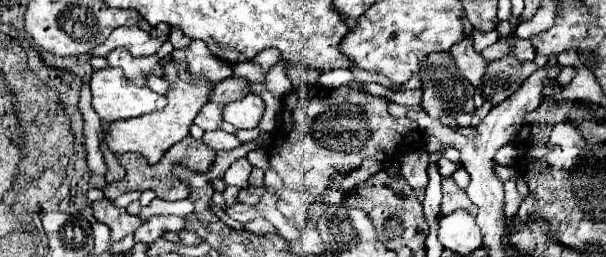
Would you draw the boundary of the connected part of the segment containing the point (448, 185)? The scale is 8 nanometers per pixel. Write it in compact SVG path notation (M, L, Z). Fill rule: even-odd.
M444 176L442 178L442 204L440 204L440 210L442 214L452 214L454 210L462 208L466 212L470 212L472 216L476 216L476 204L472 204L466 196L466 192L462 188L456 186L454 178L452 176Z

